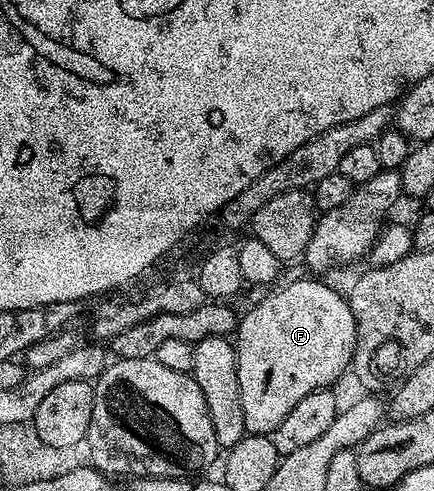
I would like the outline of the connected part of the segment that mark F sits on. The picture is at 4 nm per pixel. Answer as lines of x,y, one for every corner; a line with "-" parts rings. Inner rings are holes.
303,279
301,281
297,281
296,283
292,283
291,285
284,285
278,288
275,288
273,291
275,293
270,293
266,298
263,299
259,305
254,305
250,310
245,314
244,312
241,314
240,320
238,322
238,327
236,330
236,348
238,350
238,374
240,375
240,403
244,403
244,427
246,428
247,434
250,435
270,435
273,434
274,429
276,427
280,427
280,423
282,420
288,416
288,411
292,411
292,407
296,407
296,403
300,403
300,399
304,399
304,395
312,395
312,391
320,391
321,389
329,389
335,383
334,380
337,379
338,376
341,375
342,372
349,370
351,368
352,362
354,360
354,348
356,347
356,323
354,322
354,316
352,315
352,311
350,310
349,300
345,296
342,297
337,293
336,290
333,289
330,285
325,285
325,280
322,279
310,279
314,281
309,281
309,279

